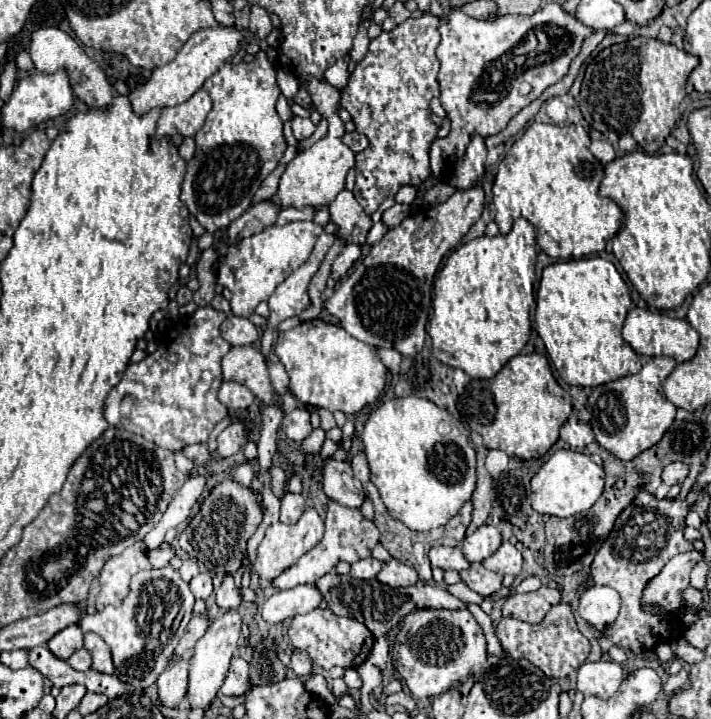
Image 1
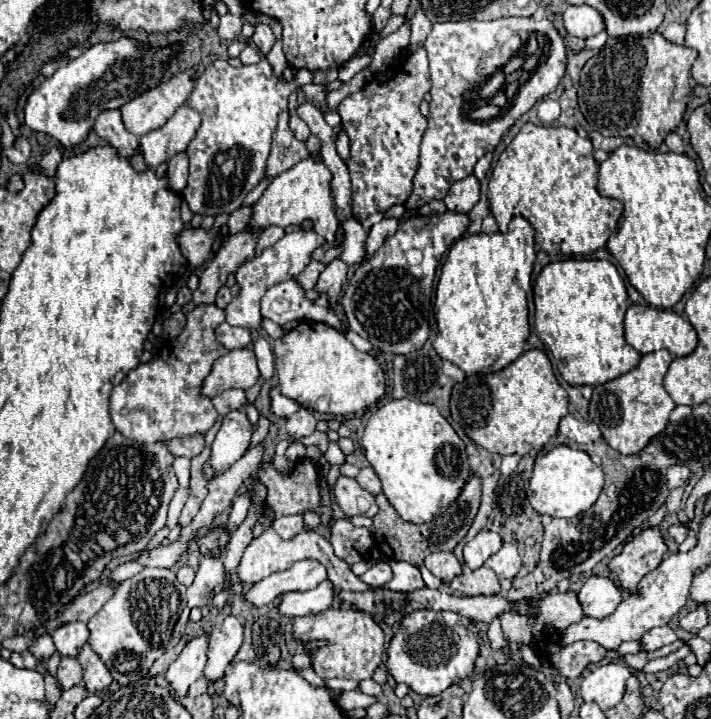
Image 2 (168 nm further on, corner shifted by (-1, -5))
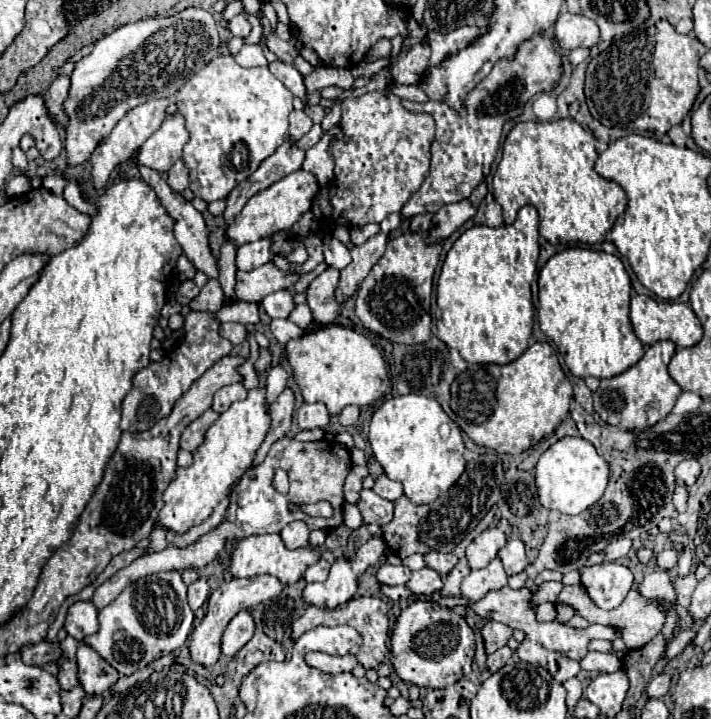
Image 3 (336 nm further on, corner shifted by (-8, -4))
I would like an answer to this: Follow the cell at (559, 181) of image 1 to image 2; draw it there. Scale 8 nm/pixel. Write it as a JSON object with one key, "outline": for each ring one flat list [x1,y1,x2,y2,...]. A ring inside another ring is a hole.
{"outline":[[525,123,511,145,501,153,493,175,489,179,489,205,501,233,507,233,507,225,513,217,525,217,535,229,538,249,553,259,585,257,607,245,609,235,617,229,623,213,623,203,601,197,597,193,599,165,593,159,593,145,589,139,581,139,575,129,569,127,543,127]]}

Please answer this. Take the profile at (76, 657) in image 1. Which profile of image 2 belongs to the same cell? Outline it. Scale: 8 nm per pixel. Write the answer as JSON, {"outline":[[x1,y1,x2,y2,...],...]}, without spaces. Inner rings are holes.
{"outline":[[63,657,57,669,57,681,63,689,71,689,83,681,83,667,75,657]]}

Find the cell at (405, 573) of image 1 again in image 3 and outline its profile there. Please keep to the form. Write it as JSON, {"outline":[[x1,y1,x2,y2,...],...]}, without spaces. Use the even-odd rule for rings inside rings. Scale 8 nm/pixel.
{"outline":[[422,568,418,572,412,572,412,578,408,582,408,588,416,596,430,596,434,592,440,592,442,586,444,586,442,576,432,568]]}

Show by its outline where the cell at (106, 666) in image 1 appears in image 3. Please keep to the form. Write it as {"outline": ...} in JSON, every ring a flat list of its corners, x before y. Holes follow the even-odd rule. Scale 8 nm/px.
{"outline":[[78,646,78,680,88,696,102,696,118,680,118,672,90,646]]}

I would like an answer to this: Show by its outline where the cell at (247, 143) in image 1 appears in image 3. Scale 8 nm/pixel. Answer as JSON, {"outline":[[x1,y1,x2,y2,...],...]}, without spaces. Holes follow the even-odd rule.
{"outline":[[218,56,218,58,214,58,212,62,208,62,200,72,196,72,178,92,176,92,176,104,178,104,178,112,184,116,184,120,186,120,186,130,190,132,190,140,186,142,186,146,184,146,184,154,182,154,182,160,184,160,184,164,188,164,188,170,190,170,190,190,194,192,194,196,198,196,198,198,202,198,204,202,214,202,214,200,220,200,220,198,226,198,228,194,230,194,230,190,234,188,234,184,238,184,238,182,242,182,246,176,250,176,256,168,258,168,258,164,262,162,262,160,266,160,270,154,274,154,276,152,276,148,288,138,286,134,288,134,288,114,294,110,292,108,292,92,266,68,266,66,260,66,260,68,242,68,242,66,238,66,236,62,234,62,234,58,232,56]]}

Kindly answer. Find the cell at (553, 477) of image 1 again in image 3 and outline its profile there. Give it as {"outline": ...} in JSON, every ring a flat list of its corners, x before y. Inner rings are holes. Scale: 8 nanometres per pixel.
{"outline":[[564,436,552,444,536,464,538,500,544,508,560,510,562,514,580,514,598,502,608,484,608,464,596,448,580,436]]}

